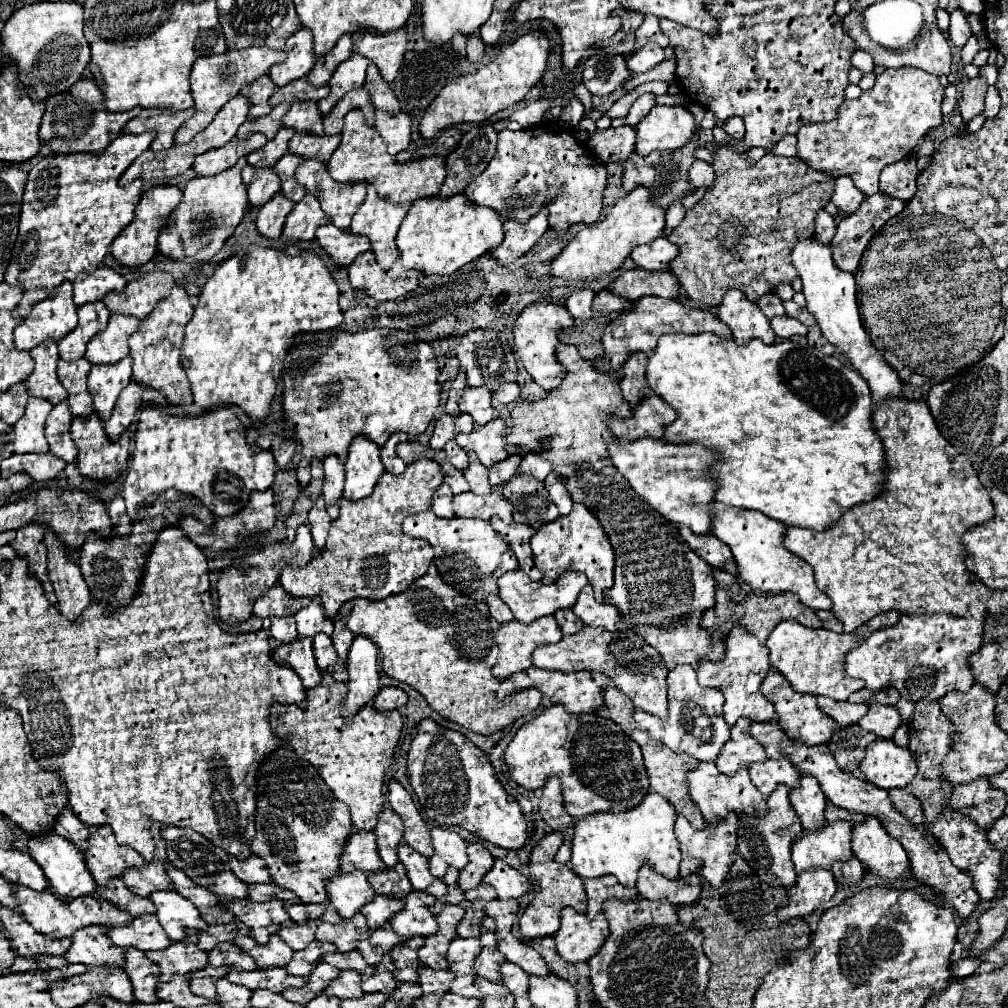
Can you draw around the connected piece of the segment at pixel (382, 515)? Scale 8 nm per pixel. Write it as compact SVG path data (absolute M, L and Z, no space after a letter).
M417 459L415 463L407 465L405 473L401 473L401 475L383 473L383 477L379 479L379 485L375 485L371 497L365 497L363 501L341 499L339 501L341 515L337 521L333 521L333 525L329 529L327 553L315 553L311 565L307 565L303 569L283 569L283 573L281 573L283 589L287 589L287 593L291 593L291 597L311 597L311 599L321 597L321 605L325 607L325 613L331 619L337 617L337 613L345 601L351 601L357 597L363 597L369 601L381 601L389 595L403 593L407 587L413 585L415 579L419 579L427 573L431 561L435 559L431 545L403 535L403 531L401 531L403 515L427 511L431 507L431 497L433 497L435 489L443 483L443 477L445 477L445 473L441 471L441 465L437 461Z

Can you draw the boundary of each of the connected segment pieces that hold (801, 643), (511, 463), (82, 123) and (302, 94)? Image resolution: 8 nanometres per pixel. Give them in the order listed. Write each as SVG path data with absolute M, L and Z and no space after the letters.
M897 611L881 613L879 617L871 619L867 625L861 625L855 633L833 633L827 629L811 629L797 621L781 621L771 637L767 639L767 647L771 651L771 665L791 683L797 693L809 695L823 695L835 701L847 701L847 697L859 689L863 689L863 681L851 679L845 673L845 655L859 647L871 633L879 629L887 629L899 621Z
M511 455L509 459L493 465L493 467L489 469L489 481L491 481L491 485L497 487L497 485L503 485L503 483L507 483L509 479L513 479L513 475L515 475L517 469L519 469L519 463L521 463L521 455Z
M81 79L67 93L49 97L45 105L47 105L47 109L45 109L45 115L41 121L39 137L41 137L41 143L49 145L51 153L59 153L59 155L103 153L103 149L107 149L107 145L119 137L119 131L123 129L123 125L141 113L139 107L135 107L131 111L123 111L123 113L105 111L103 93L95 85L93 79Z
M299 79L299 81L293 81L291 85L287 85L283 89L277 89L269 103L271 103L271 107L275 107L283 101L287 101L287 103L295 103L295 101L315 101L315 103L319 103L327 95L329 95L329 87L311 89L311 85L307 85L307 79Z

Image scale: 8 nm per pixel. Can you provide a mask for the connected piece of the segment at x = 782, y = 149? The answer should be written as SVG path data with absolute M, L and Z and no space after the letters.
M787 135L783 137L775 149L771 151L773 155L785 155L785 157L795 157L797 155L797 137L795 135Z

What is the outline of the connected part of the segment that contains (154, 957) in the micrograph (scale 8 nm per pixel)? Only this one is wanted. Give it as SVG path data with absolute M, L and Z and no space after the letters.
M193 941L173 943L171 949L165 949L163 953L147 953L147 957L151 957L151 961L163 969L161 983L171 981L171 977L177 973L185 975L207 967L207 953L197 949Z

